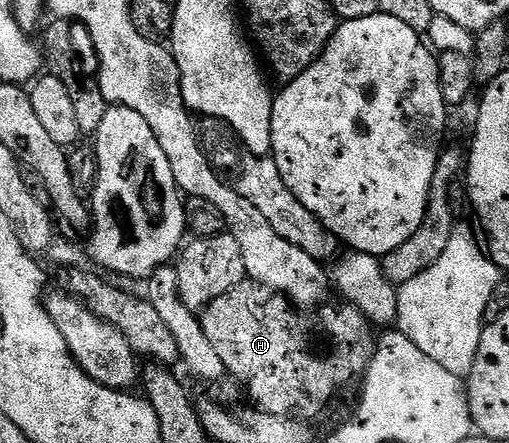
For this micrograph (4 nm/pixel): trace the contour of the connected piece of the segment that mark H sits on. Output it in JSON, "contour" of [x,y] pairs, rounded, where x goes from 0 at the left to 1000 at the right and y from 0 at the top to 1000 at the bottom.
{"contour":[[[485,630],[432,666],[432,675],[417,675],[417,684],[395,700],[393,722],[409,774],[417,774],[417,792],[432,801],[432,819],[440,819],[446,844],[454,853],[460,849],[491,885],[513,930],[544,941],[611,946],[639,928],[640,912],[670,883],[672,869],[701,862],[735,808],[739,752],[725,720],[695,688],[648,686],[635,684],[599,707],[552,661]]]}

